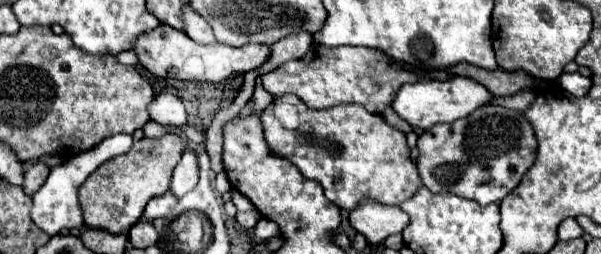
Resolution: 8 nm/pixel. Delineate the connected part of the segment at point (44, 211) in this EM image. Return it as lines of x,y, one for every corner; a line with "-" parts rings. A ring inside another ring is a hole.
117,133
111,135
107,139
103,139
99,145
95,145
93,149
75,155
75,159
69,159
65,165
57,165
51,169
51,175
47,177
47,181
43,183
43,187
33,195
33,207
31,209
31,218
33,222
43,229
50,236
56,235
65,229
83,229
83,215
79,209
79,201
77,201
77,189
79,185
107,159
115,157
115,155
123,155
131,149
133,143
133,135
127,133

